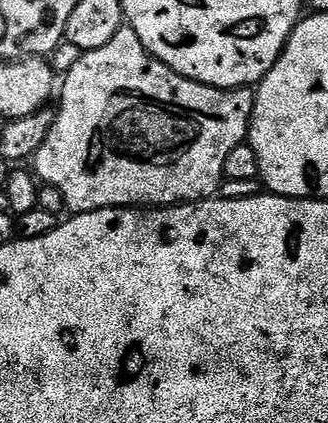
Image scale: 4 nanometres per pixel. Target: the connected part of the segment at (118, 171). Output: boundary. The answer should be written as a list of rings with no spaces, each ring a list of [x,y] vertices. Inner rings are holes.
[[[122,25],[119,33],[103,45],[103,49],[95,49],[81,53],[69,71],[64,72],[65,84],[60,84],[61,108],[56,108],[51,125],[51,133],[47,133],[47,141],[37,150],[31,160],[32,170],[36,178],[44,186],[59,189],[63,193],[63,201],[70,212],[98,211],[108,207],[132,207],[134,209],[152,209],[155,207],[172,207],[183,203],[198,203],[200,199],[212,199],[218,194],[225,179],[227,157],[249,137],[249,123],[253,119],[254,92],[248,87],[236,87],[233,91],[224,91],[211,85],[203,85],[199,81],[191,81],[179,73],[175,73],[163,61],[159,61],[139,41],[139,37],[127,25]]]

